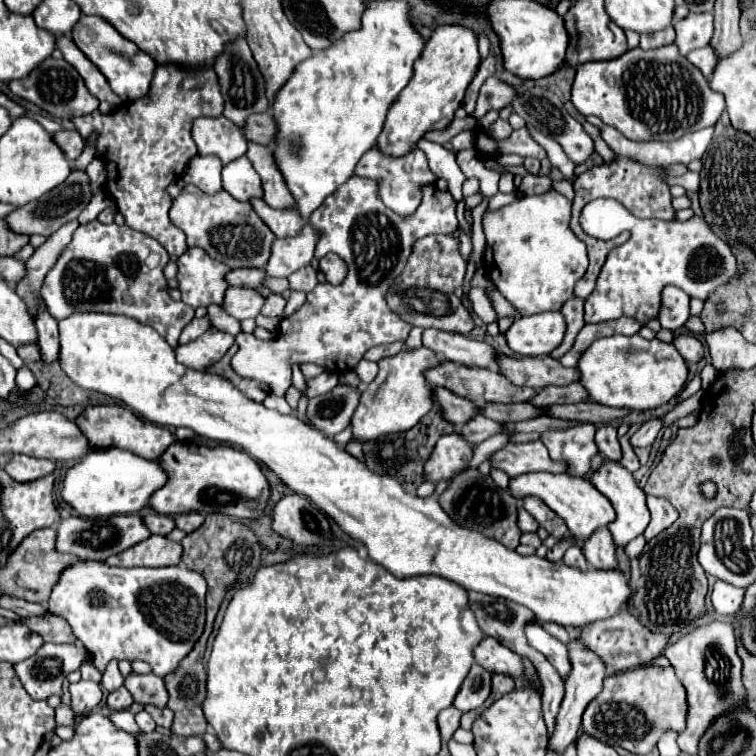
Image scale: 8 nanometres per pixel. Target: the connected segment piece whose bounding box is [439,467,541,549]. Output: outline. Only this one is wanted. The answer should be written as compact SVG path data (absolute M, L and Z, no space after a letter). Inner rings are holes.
M469 467L465 471L461 471L459 475L455 475L451 479L449 487L441 493L439 503L441 503L443 511L455 523L471 527L471 529L475 529L475 531L479 531L491 539L497 539L509 549L515 549L519 545L519 537L521 537L523 545L531 545L531 547L541 545L541 539L537 533L523 533L521 535L521 531L537 531L539 529L537 521L521 505L519 505L519 513L517 513L517 501L505 489L497 487L489 475L481 475L477 471L477 467Z

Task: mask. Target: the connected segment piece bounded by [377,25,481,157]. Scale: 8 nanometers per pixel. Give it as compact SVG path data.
M441 25L433 31L421 57L415 61L415 73L407 89L397 97L389 109L385 129L377 145L387 153L401 157L431 129L447 129L455 111L465 97L465 91L477 75L481 55L477 49L477 35L463 25Z

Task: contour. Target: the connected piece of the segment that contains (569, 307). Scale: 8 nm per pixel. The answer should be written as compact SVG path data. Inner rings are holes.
M571 297L563 307L561 307L561 313L567 321L567 333L565 333L565 339L563 343L551 353L555 359L559 359L561 355L567 353L569 347L573 347L573 341L577 337L577 333L583 329L585 321L583 321L583 305L585 305L585 299L577 299L577 297Z

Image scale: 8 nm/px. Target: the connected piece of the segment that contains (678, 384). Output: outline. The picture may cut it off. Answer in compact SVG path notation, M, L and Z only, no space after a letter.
M613 335L605 339L597 339L581 357L579 357L579 383L587 389L589 397L599 401L633 401L633 403L601 403L601 405L613 405L613 407L627 407L635 411L649 411L665 405L669 399L673 399L687 381L687 363L677 353L677 349L671 343L663 343L657 337L647 341L639 335Z

